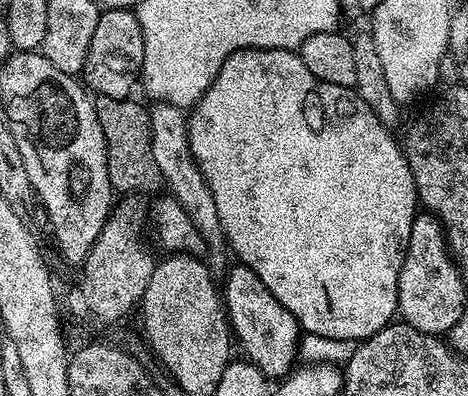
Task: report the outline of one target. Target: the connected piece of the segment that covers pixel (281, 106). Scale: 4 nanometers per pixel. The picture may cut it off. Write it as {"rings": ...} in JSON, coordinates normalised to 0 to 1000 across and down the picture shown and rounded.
{"rings":[[[519,121],[483,146],[474,177],[466,177],[457,207],[400,285],[400,295],[410,396],[449,470],[449,490],[457,490],[457,520],[466,520],[466,551],[474,551],[474,581],[494,644],[560,702],[568,732],[577,732],[577,742],[585,742],[585,753],[594,753],[594,763],[603,763],[603,773],[632,798],[643,831],[697,854],[774,861],[840,816],[850,788],[850,692],[868,652],[876,571],[885,571],[893,533],[889,462],[848,346],[844,354],[833,326],[808,308],[808,288],[774,258],[769,240],[752,222],[714,217],[671,197],[654,157],[645,157],[630,129],[613,121]]]}

